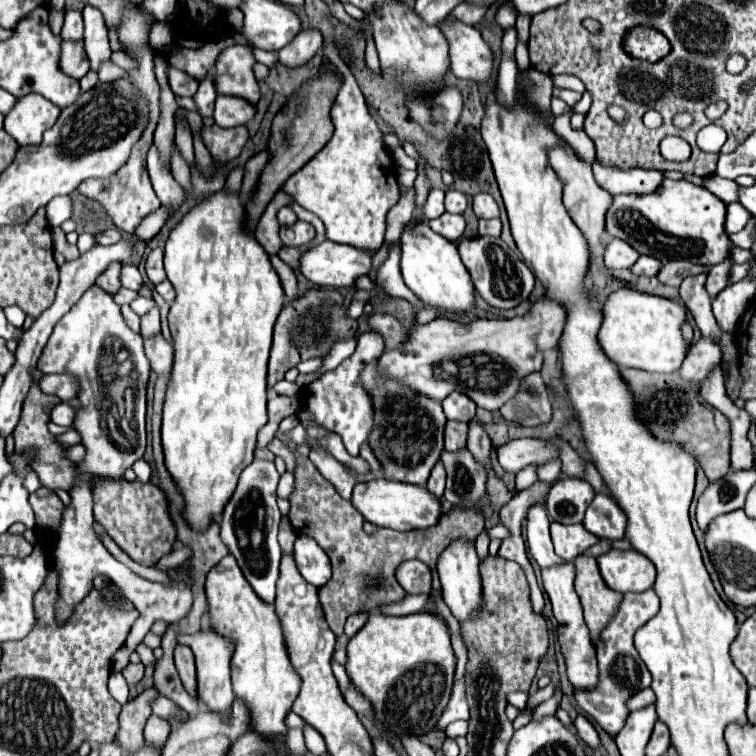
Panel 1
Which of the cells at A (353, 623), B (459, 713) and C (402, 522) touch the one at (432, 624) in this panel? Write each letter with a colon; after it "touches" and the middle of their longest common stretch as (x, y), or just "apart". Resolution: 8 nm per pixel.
A: touches (361, 627)
B: touches (446, 705)
C: apart

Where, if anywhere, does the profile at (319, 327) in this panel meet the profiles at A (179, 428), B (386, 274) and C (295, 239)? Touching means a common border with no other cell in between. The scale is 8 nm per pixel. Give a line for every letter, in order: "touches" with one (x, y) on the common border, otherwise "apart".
A: touches (274, 324)
B: apart
C: apart

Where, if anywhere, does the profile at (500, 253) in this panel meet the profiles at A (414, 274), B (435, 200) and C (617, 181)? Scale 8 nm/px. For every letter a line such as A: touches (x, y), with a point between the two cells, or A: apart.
A: touches (464, 266)
B: apart
C: apart

